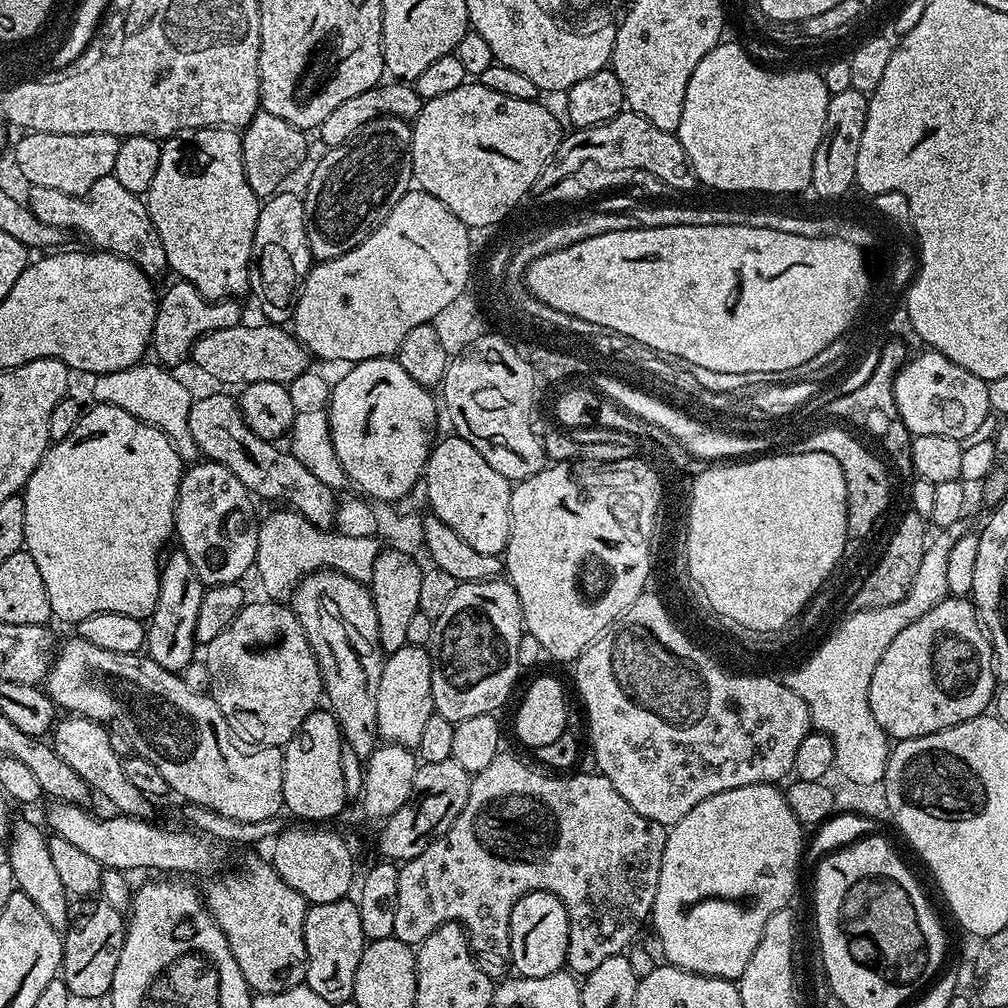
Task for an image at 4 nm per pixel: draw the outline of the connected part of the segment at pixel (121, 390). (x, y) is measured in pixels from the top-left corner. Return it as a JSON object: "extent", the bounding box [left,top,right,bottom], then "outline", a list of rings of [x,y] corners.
{"extent":[91,362,197,462],"outline":[[[141,362],[133,368],[107,372],[95,377],[91,382],[93,401],[96,404],[113,404],[126,414],[138,418],[142,423],[162,430],[176,447],[181,461],[192,462],[197,459],[196,443],[188,429],[188,415],[192,409],[194,393],[176,376],[171,376],[167,367],[159,363]]]}

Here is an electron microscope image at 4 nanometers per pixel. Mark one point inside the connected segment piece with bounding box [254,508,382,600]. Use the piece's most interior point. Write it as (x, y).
(290, 547)

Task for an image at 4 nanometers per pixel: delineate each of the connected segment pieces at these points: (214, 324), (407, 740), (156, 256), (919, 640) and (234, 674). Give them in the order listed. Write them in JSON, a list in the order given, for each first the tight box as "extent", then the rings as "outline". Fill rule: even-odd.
[{"extent":[151,279,241,366],"outline":[[[173,279],[173,284],[165,292],[161,291],[156,305],[151,351],[156,351],[155,359],[161,365],[173,366],[189,359],[198,338],[219,328],[232,328],[241,323],[240,308],[235,299],[207,300],[189,280]]]},{"extent":[378,644,434,749],"outline":[[[404,644],[402,650],[387,653],[382,678],[378,682],[378,730],[379,739],[389,744],[401,744],[415,749],[418,738],[422,738],[424,724],[434,715],[432,707],[432,653],[419,644]]]},{"extent":[26,176,168,278],"outline":[[[116,176],[98,178],[98,182],[94,182],[94,186],[90,186],[90,190],[81,196],[62,194],[62,190],[50,190],[46,186],[29,187],[27,191],[26,206],[42,223],[62,228],[68,234],[77,232],[78,235],[85,236],[92,243],[89,245],[93,249],[101,252],[113,252],[115,256],[133,260],[146,275],[153,278],[159,277],[159,272],[168,268],[166,250],[162,250],[162,238],[158,238],[158,230],[150,218],[147,203],[137,193],[126,190],[126,186],[122,186],[122,182],[118,182]]]},{"extent":[870,598,997,741],"outline":[[[947,598],[926,611],[922,618],[911,622],[887,646],[870,679],[870,714],[874,714],[874,722],[878,722],[878,726],[882,726],[893,741],[909,740],[941,732],[975,716],[985,715],[997,687],[992,641],[980,623],[976,605],[968,598]]]},{"extent":[202,602,324,746],"outline":[[[280,602],[265,603],[245,603],[234,622],[203,649],[202,663],[210,674],[212,700],[222,710],[222,718],[226,718],[237,741],[248,746],[283,746],[308,715],[321,707],[324,683],[314,650],[310,650],[310,642],[306,642],[306,634],[291,607]]]}]

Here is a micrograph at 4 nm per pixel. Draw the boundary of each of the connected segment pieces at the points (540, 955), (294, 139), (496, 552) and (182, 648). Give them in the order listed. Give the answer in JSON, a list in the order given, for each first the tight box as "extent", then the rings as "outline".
[{"extent":[510,892,568,978],"outline":[[[531,892],[523,896],[510,914],[511,967],[517,977],[546,978],[561,971],[568,958],[568,919],[566,906],[549,892]]]},{"extent":[240,110,308,198],"outline":[[[263,110],[256,113],[250,123],[243,128],[240,141],[242,142],[242,166],[246,174],[246,182],[250,190],[261,198],[275,196],[285,187],[284,184],[300,168],[300,163],[308,156],[308,140],[301,129],[290,126],[286,118],[277,118]]]},{"extent":[422,434,513,556],"outline":[[[449,434],[445,440],[437,439],[424,466],[422,488],[428,491],[431,515],[446,522],[462,542],[491,556],[500,556],[507,548],[512,525],[510,498],[513,485],[505,476],[498,474],[498,470],[494,470],[494,466],[490,466],[474,446],[470,446],[470,442],[455,434]]]},{"extent":[145,548,206,673],"outline":[[[179,548],[169,551],[161,563],[159,576],[158,602],[155,603],[155,610],[146,622],[145,629],[145,649],[147,655],[156,661],[158,666],[171,672],[181,673],[186,665],[193,663],[194,650],[196,650],[196,635],[194,628],[197,626],[199,607],[202,606],[202,598],[206,591],[205,585],[197,576],[197,572],[190,565],[189,558]]]}]

